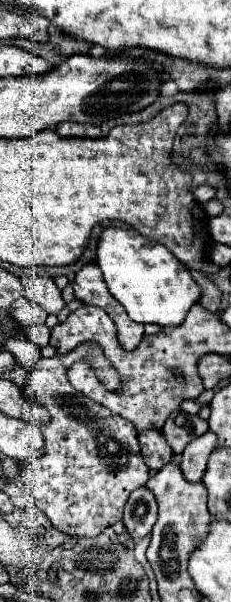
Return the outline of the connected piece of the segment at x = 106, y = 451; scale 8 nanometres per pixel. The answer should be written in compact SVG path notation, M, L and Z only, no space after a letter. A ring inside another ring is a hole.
M84 343L66 355L54 355L52 359L42 357L36 363L36 367L32 369L32 373L28 375L28 383L26 383L26 387L22 387L22 391L30 401L40 403L48 411L50 419L44 421L40 427L40 431L44 433L44 455L38 459L32 459L32 461L30 459L18 461L18 467L20 467L18 479L30 487L36 507L40 511L44 511L44 515L50 519L50 523L58 531L72 535L72 537L76 537L76 535L78 537L98 537L106 527L114 525L116 521L122 521L122 509L128 501L128 495L134 489L146 485L146 481L148 481L148 467L142 461L136 427L128 419L104 409L104 405L88 401L82 393L76 393L72 389L72 385L68 383L66 369L74 361L84 359L84 357L88 357L88 361L98 369L98 377L106 383L106 387L110 391L120 389L116 371L110 369L108 361L104 359L104 355L100 353L100 349L96 345Z

